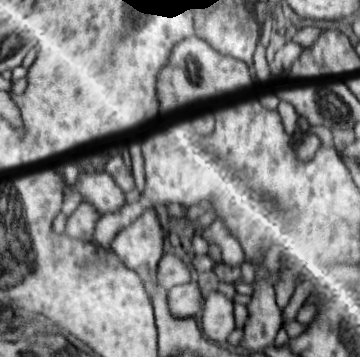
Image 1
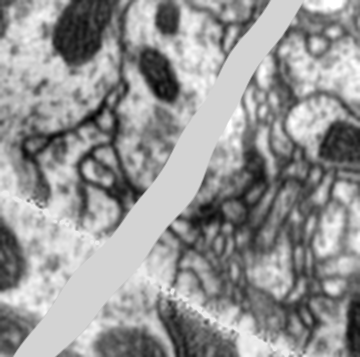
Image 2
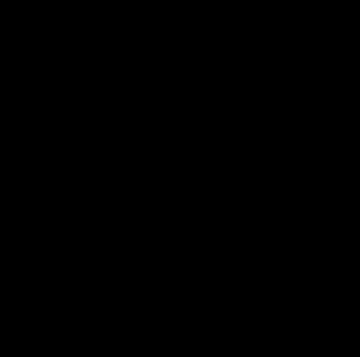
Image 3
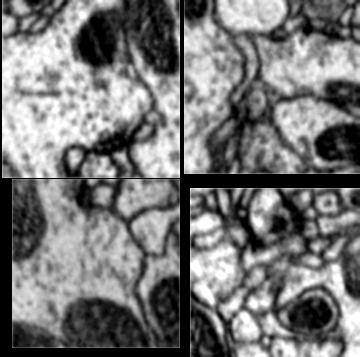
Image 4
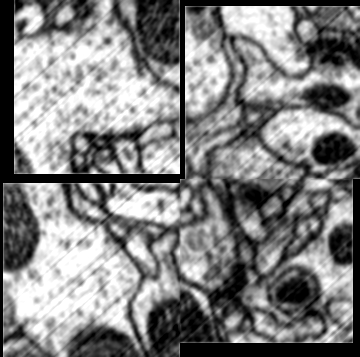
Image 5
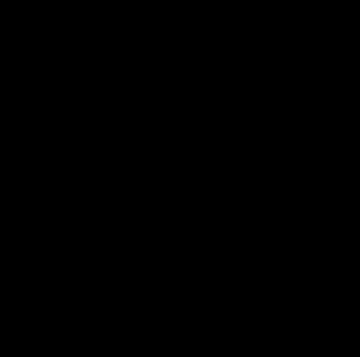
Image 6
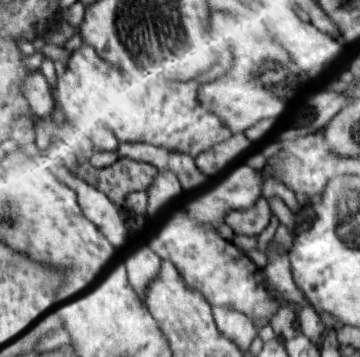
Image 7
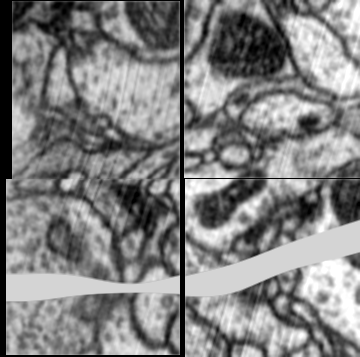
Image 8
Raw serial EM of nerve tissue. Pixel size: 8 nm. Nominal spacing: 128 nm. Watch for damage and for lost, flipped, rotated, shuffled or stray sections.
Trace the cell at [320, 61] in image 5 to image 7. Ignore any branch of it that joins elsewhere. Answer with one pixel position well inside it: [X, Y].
[267, 84]

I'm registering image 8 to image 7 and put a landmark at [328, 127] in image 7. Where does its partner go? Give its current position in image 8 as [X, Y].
[340, 135]

